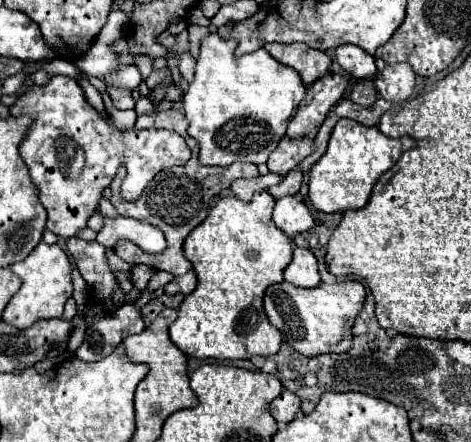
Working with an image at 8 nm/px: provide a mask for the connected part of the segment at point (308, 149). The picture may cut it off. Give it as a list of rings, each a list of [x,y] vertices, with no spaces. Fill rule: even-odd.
[[[284,137],[280,141],[280,145],[276,147],[276,151],[270,155],[268,169],[272,173],[286,175],[288,171],[296,169],[300,165],[300,161],[306,159],[314,149],[316,149],[314,139],[308,139],[308,137],[298,137],[298,139]]]

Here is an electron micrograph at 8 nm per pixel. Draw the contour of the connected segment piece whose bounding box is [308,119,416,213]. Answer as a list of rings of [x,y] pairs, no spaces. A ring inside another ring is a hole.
[[[340,119],[332,131],[328,151],[310,171],[308,197],[318,211],[344,213],[348,209],[362,209],[372,193],[374,183],[386,173],[404,151],[416,145],[410,137],[386,137],[378,127],[364,127],[352,119]]]

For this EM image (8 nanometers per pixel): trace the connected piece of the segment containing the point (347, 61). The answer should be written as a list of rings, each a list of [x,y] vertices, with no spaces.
[[[358,45],[336,47],[336,59],[338,59],[340,67],[344,67],[344,71],[348,75],[352,75],[354,79],[366,79],[366,77],[376,75],[374,57],[364,53],[364,49],[360,49]]]

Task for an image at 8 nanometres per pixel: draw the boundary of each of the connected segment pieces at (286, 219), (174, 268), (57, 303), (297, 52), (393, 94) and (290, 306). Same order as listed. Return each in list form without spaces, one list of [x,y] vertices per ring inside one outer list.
[[[282,197],[276,201],[274,207],[274,223],[280,225],[280,229],[286,235],[298,235],[314,227],[314,217],[304,201],[296,197]]]
[[[180,105],[172,107],[170,111],[160,111],[160,113],[146,113],[146,115],[138,115],[136,119],[136,127],[138,129],[172,129],[176,133],[180,133],[188,147],[192,149],[192,159],[186,163],[186,165],[180,165],[180,167],[172,167],[172,169],[164,169],[160,175],[156,175],[152,179],[152,183],[148,183],[148,187],[142,191],[142,195],[136,199],[136,201],[126,201],[122,195],[120,195],[120,185],[122,185],[122,179],[126,177],[124,169],[120,167],[118,175],[114,177],[110,189],[112,189],[112,205],[118,209],[118,213],[122,217],[132,217],[132,219],[138,219],[138,221],[148,221],[150,225],[156,225],[164,237],[166,237],[166,249],[164,253],[158,253],[158,255],[152,255],[152,253],[144,253],[140,247],[132,245],[130,241],[118,241],[118,245],[114,247],[114,251],[128,263],[144,263],[152,269],[160,269],[160,271],[168,271],[168,273],[174,273],[174,275],[184,275],[192,265],[188,259],[184,259],[184,251],[182,251],[182,245],[184,245],[184,239],[188,237],[188,233],[200,225],[206,215],[208,215],[208,207],[210,207],[210,199],[214,195],[218,195],[222,189],[228,189],[232,185],[234,179],[240,179],[240,177],[258,177],[258,167],[252,165],[252,163],[232,163],[230,167],[208,167],[208,165],[200,165],[198,161],[198,145],[196,145],[196,139],[188,137],[188,121],[184,117],[184,111],[180,109]]]
[[[42,241],[24,261],[14,263],[12,271],[22,279],[22,287],[4,309],[2,321],[26,329],[40,319],[62,317],[64,305],[72,297],[72,265],[60,245],[48,245]]]
[[[270,43],[270,45],[264,45],[264,49],[280,63],[296,69],[306,85],[310,85],[316,79],[320,79],[322,75],[326,75],[330,69],[330,63],[332,63],[330,55],[326,55],[324,51],[310,49],[304,43],[292,43],[292,45]]]
[[[396,63],[396,65],[388,65],[382,73],[378,73],[374,83],[382,99],[400,103],[412,95],[416,87],[416,73],[406,63]]]
[[[344,281],[336,285],[320,283],[314,289],[294,287],[292,283],[276,283],[266,289],[264,309],[270,323],[282,331],[288,345],[306,357],[322,353],[346,353],[352,347],[352,327],[364,307],[366,289],[358,281]]]

